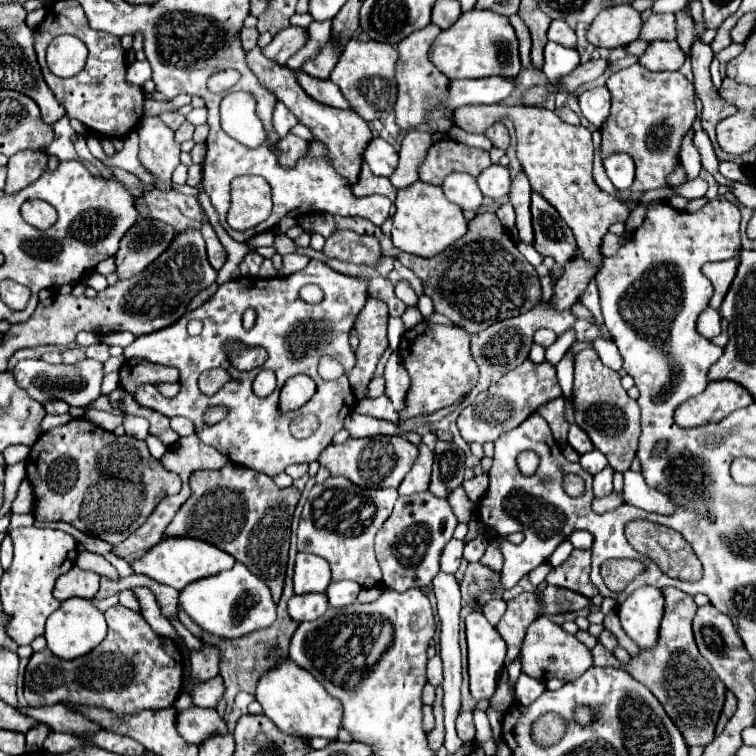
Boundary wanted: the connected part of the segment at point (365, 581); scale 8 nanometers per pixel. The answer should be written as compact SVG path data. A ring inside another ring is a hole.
M329 477L309 493L297 531L297 549L327 559L333 581L351 579L361 587L379 587L381 569L375 559L373 539L391 515L397 497L395 489L361 489L345 477Z

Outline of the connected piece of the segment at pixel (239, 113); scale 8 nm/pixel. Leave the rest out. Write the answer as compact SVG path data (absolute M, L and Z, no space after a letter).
M233 92L221 101L220 122L227 135L249 148L259 147L267 140L267 133L256 115L256 101L249 92Z

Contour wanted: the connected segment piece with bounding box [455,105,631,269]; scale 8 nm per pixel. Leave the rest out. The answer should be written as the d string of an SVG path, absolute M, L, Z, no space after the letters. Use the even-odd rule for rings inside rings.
M501 105L461 106L455 111L457 125L467 133L483 134L501 117L509 117L517 131L517 159L531 183L531 189L547 199L571 227L577 247L587 263L603 267L601 243L609 227L629 217L631 209L617 197L599 189L593 179L591 131L583 125L569 125L553 111L539 107L501 107Z

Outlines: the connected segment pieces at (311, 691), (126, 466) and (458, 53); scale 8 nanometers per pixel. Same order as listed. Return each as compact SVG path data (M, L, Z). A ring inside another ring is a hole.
M283 659L277 667L271 667L261 675L255 697L261 703L263 713L287 735L303 739L309 737L323 737L329 741L337 739L343 717L341 703L333 699L333 695L329 695L325 687L321 687L321 683L313 679L311 673L297 667L291 659Z
M85 417L43 433L25 467L35 495L35 521L65 521L111 545L143 525L163 497L181 489L181 479L151 457L145 441L117 437Z
M471 9L463 13L455 25L439 33L429 57L433 65L450 79L481 79L493 75L515 77L521 69L517 47L515 29L507 17L485 9Z

